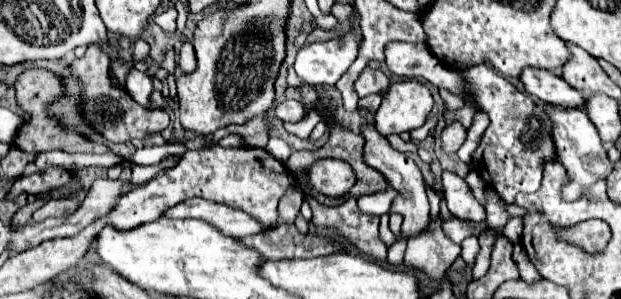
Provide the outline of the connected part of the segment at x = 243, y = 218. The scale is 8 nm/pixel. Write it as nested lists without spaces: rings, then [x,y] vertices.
[[[204,198],[186,200],[178,206],[174,206],[170,212],[166,212],[166,216],[168,218],[206,220],[206,222],[222,228],[222,232],[226,232],[228,236],[234,236],[234,238],[244,238],[244,236],[260,234],[260,232],[268,230],[266,226],[262,226],[256,218],[248,216],[246,212],[232,208],[232,206],[226,206],[226,204],[204,200]]]

